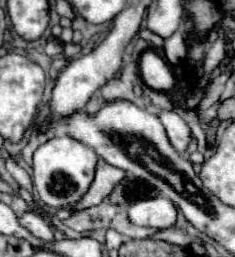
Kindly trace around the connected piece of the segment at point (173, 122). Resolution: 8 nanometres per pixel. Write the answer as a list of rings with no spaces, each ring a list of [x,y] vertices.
[[[163,111],[163,113],[159,113],[159,119],[161,119],[161,123],[163,123],[165,131],[167,131],[167,137],[173,143],[173,147],[179,153],[185,153],[189,143],[191,143],[191,129],[183,121],[183,117],[177,115],[175,111]]]

